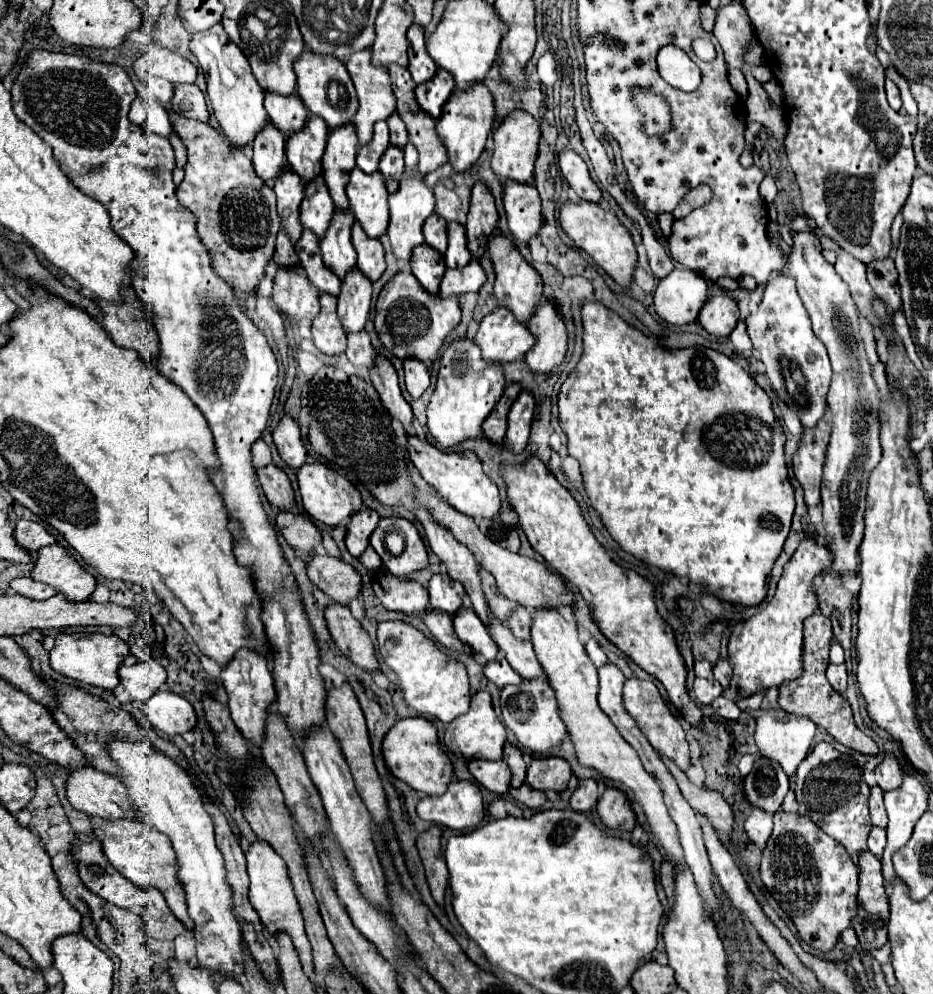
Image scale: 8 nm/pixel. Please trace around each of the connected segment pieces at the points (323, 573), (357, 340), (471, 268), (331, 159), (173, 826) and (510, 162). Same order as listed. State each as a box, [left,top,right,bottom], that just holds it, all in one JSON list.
[[307,554,363,606],[345,330,375,370],[439,260,487,296],[323,122,357,208],[109,738,243,978],[491,110,541,184]]

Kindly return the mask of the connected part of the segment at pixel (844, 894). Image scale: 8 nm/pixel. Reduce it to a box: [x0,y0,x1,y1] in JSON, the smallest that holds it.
[759,810,859,952]

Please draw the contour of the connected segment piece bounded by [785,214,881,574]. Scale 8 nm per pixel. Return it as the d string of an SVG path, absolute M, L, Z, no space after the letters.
M807 214L809 232L793 232L793 250L787 256L785 274L795 278L797 292L809 312L815 336L825 344L833 366L831 388L827 404L831 408L831 440L827 444L827 456L823 464L821 482L821 506L823 506L823 534L819 542L833 554L831 568L839 568L843 574L857 570L857 548L863 540L863 512L865 512L865 488L871 470L881 460L879 446L879 394L871 376L871 366L859 336L857 306L849 294L847 284L837 276L835 268L823 258L821 242L817 238L817 224Z

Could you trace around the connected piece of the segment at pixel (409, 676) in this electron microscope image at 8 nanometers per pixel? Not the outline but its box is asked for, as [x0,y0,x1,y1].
[377,620,471,724]

